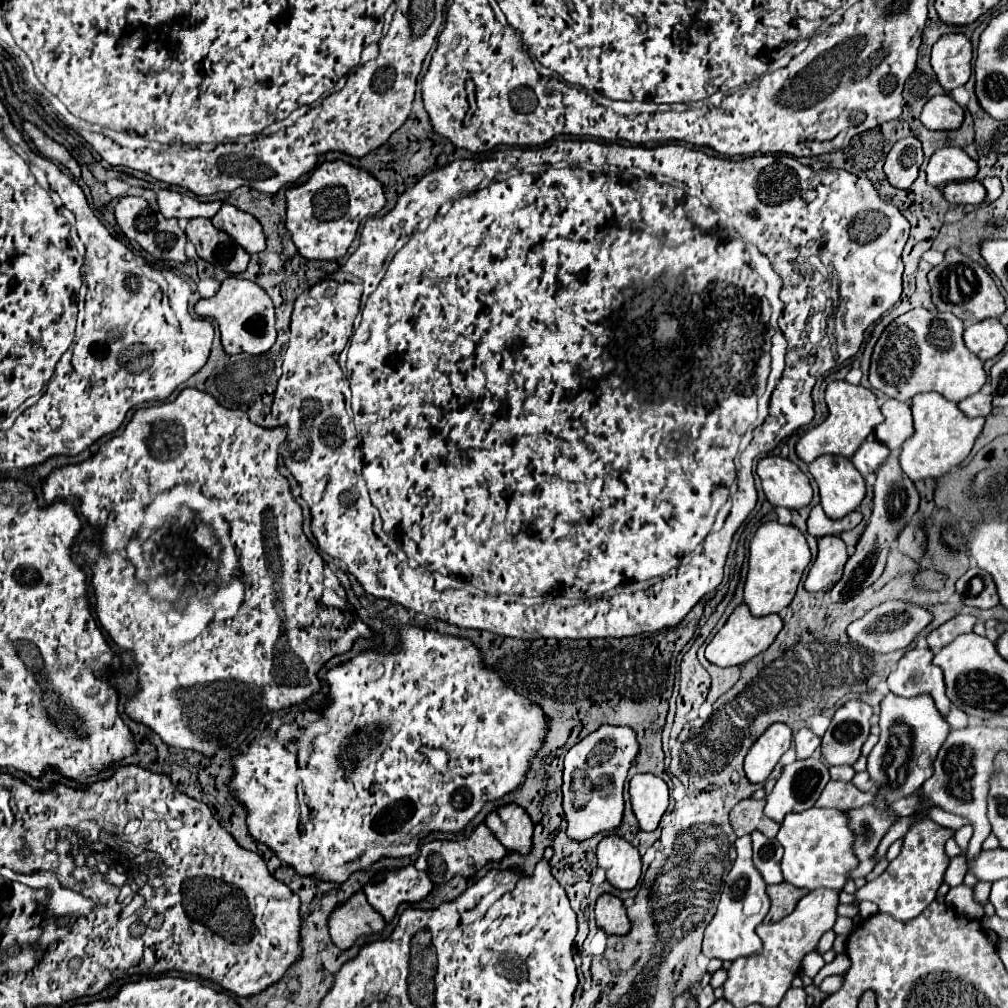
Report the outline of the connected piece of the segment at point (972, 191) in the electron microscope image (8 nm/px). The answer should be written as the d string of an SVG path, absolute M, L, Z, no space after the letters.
M977 180L951 182L943 188L943 196L949 204L981 204L985 200L985 188Z

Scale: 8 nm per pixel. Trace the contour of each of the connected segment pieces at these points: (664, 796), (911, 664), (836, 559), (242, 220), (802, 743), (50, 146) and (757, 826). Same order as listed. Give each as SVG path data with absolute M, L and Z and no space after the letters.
M635 774L629 782L631 806L639 828L653 832L669 806L669 786L655 774Z
M913 648L903 654L895 672L887 678L889 690L899 696L917 696L927 692L933 696L937 710L947 716L951 702L945 696L943 670L933 664L933 652L929 648Z
M839 536L819 538L819 554L807 574L805 590L819 592L837 584L841 580L847 558L849 556L845 550L845 542Z
M223 204L221 210L211 220L217 228L233 236L237 244L241 244L249 254L257 254L265 248L265 236L263 236L261 224L251 214L231 204Z
M801 728L797 734L795 734L795 746L797 746L797 758L803 760L807 758L809 754L815 752L815 748L821 744L821 738L815 736L809 728Z
M25 122L23 128L25 128L25 132L29 134L29 138L33 140L35 148L39 150L39 154L43 154L43 156L49 158L49 160L61 162L75 178L81 176L81 168L79 168L77 160L75 160L61 144L57 144L53 138L49 138L43 130L39 130L39 128L37 128L35 124L31 124L31 122Z
M747 798L747 800L741 800L731 810L729 818L731 818L731 826L737 836L749 834L753 830L761 830L765 836L771 836L771 838L777 834L779 824L763 814L763 806L765 806L765 800Z

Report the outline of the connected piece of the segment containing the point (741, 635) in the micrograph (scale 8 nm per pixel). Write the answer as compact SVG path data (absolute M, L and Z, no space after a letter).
M739 604L733 614L727 618L727 622L723 624L723 628L719 628L719 632L715 634L715 638L707 644L705 656L711 664L715 666L737 666L737 664L745 664L747 660L751 660L753 656L761 654L765 648L769 648L769 644L775 640L775 636L779 634L779 630L783 628L783 622L779 618L779 614L767 614L767 616L753 616L749 612L747 604Z

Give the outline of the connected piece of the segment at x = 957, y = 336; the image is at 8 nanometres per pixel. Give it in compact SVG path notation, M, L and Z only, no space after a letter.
M915 308L895 318L875 344L869 372L871 386L897 400L911 400L919 392L939 392L949 400L961 402L977 394L987 374L983 362L965 348L963 330L963 320L951 312Z

